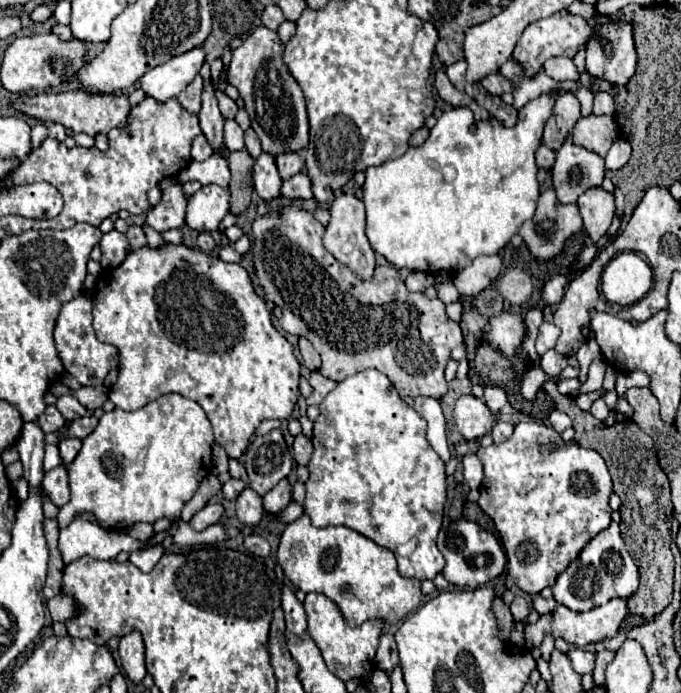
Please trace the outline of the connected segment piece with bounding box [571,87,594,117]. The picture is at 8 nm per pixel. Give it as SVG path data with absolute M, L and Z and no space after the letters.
M580 87L577 90L571 90L571 92L578 98L581 105L581 116L586 117L592 114L594 95L589 89Z

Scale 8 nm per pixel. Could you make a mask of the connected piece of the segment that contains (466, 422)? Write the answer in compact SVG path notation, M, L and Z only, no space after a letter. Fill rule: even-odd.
M468 394L456 400L454 422L464 440L480 440L492 430L494 418L484 400Z

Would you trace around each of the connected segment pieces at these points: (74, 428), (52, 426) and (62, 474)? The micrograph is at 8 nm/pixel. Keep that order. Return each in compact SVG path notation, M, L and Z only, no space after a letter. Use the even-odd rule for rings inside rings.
M86 414L84 418L72 420L72 422L68 424L64 436L66 436L66 438L80 438L80 440L82 440L82 438L86 438L86 436L96 428L96 424L98 424L98 418L92 416L92 414Z
M46 406L44 414L38 418L38 426L42 428L42 432L58 432L62 426L66 424L64 416L58 412L56 406Z
M64 466L54 468L44 474L44 492L50 498L54 506L64 506L70 500L70 490L68 490L68 472Z

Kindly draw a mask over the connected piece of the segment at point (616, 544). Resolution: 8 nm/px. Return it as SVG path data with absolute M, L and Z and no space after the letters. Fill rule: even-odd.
M612 522L606 530L596 534L580 552L580 556L556 578L556 584L552 586L556 602L564 604L570 610L576 612L588 612L594 606L606 604L612 598L628 598L638 588L638 568L632 562L620 528L616 522Z

